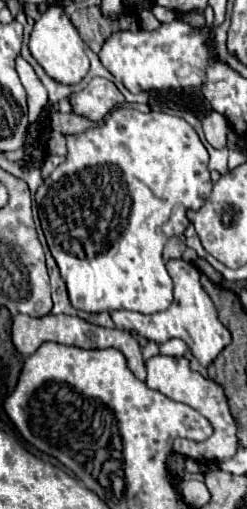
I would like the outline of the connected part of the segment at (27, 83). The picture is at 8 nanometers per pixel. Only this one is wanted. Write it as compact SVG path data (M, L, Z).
M19 56L17 58L17 72L19 78L27 90L27 102L29 102L29 122L37 122L41 118L41 112L49 106L47 90L33 72L33 68Z

